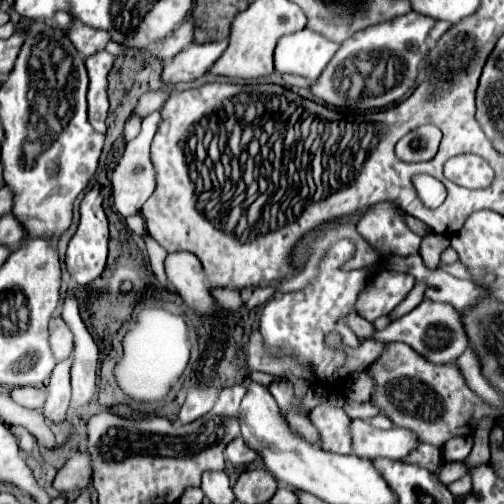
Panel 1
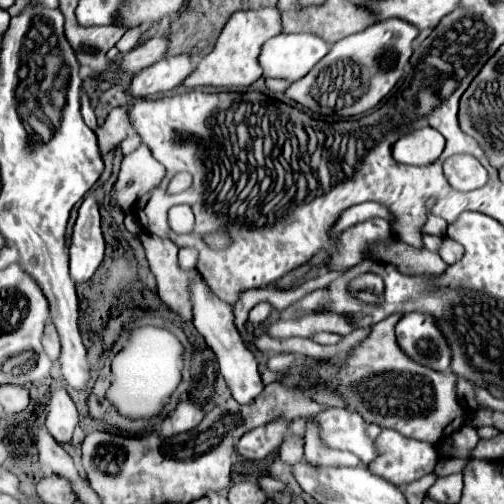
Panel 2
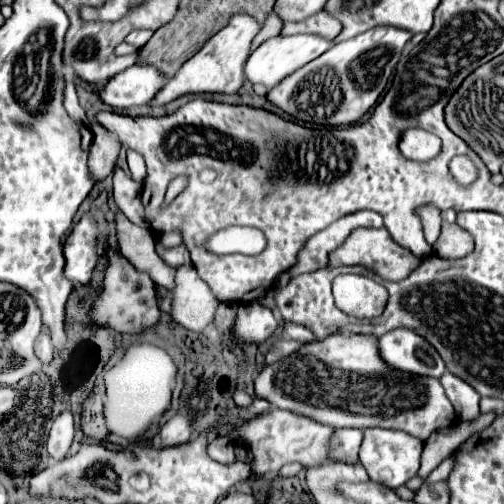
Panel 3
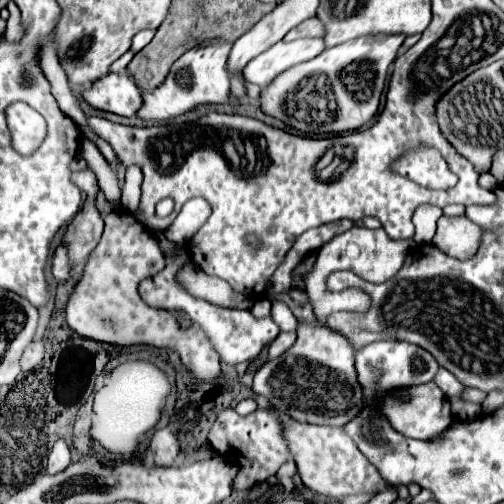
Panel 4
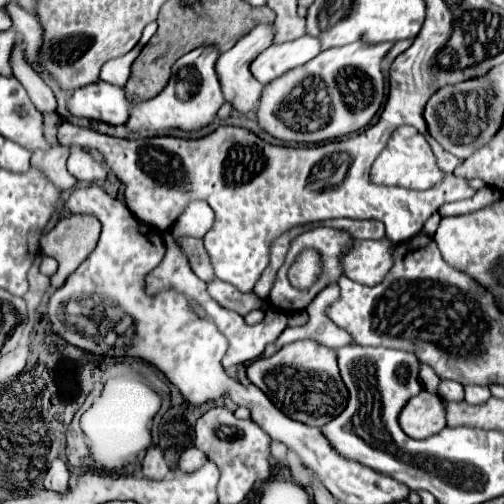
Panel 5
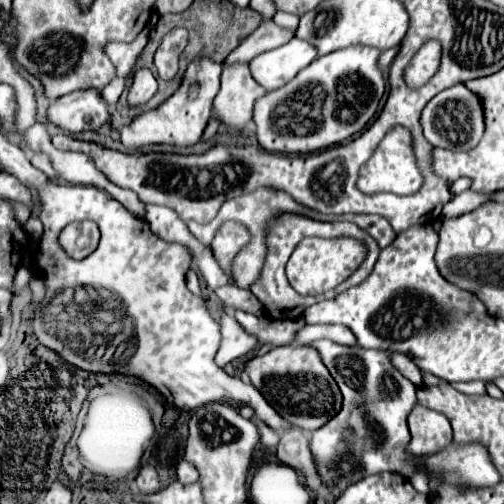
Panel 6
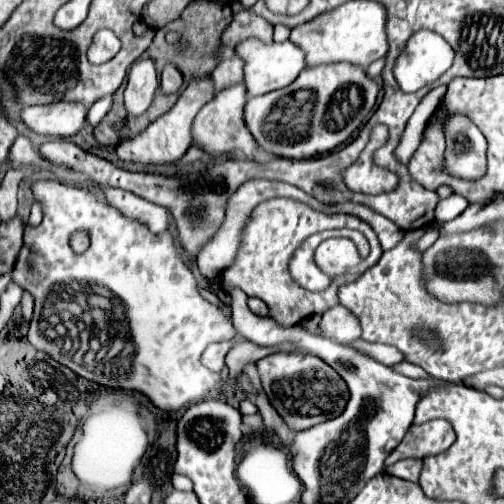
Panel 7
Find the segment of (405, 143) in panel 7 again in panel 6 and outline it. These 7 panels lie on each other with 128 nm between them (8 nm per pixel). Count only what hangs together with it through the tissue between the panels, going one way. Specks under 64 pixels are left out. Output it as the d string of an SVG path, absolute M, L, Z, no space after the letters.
M456 84L448 90L436 94L424 106L420 124L422 124L422 130L424 130L424 138L432 146L448 148L448 150L454 150L454 152L468 152L468 150L476 148L476 144L480 142L480 138L484 134L482 104L480 104L476 94L472 94L468 88L464 88L464 84Z

